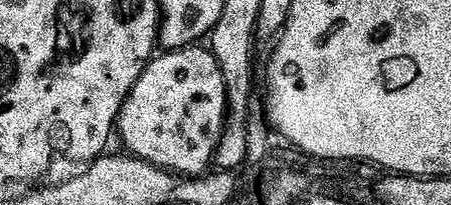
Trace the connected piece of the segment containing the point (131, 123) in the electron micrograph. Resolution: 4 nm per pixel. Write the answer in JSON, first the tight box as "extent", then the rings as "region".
{"extent":[117,46,226,176],"region":[[[206,46],[166,50],[155,55],[140,74],[118,115],[117,135],[129,155],[179,176],[205,176],[214,163],[214,151],[226,125],[226,83],[214,53]]]}

